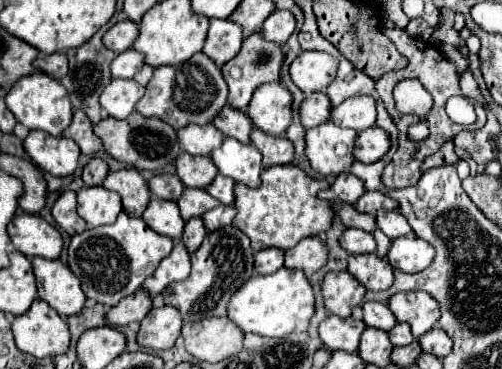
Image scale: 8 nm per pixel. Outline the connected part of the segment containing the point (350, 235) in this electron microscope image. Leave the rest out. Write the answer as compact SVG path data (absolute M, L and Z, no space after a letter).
M345 229L339 237L339 245L351 255L359 253L375 253L375 239L371 233L363 233L361 229Z

